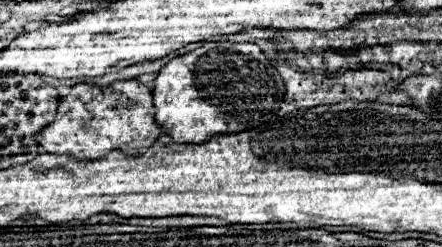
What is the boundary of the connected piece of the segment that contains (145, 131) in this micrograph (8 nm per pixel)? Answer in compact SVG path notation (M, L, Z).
M117 80L107 88L85 82L75 84L69 96L61 98L55 122L37 134L37 144L45 152L73 154L79 160L101 158L113 148L133 156L143 154L157 140L157 136L163 134L161 126L153 120L153 112L155 108L149 86L135 84L131 80Z

